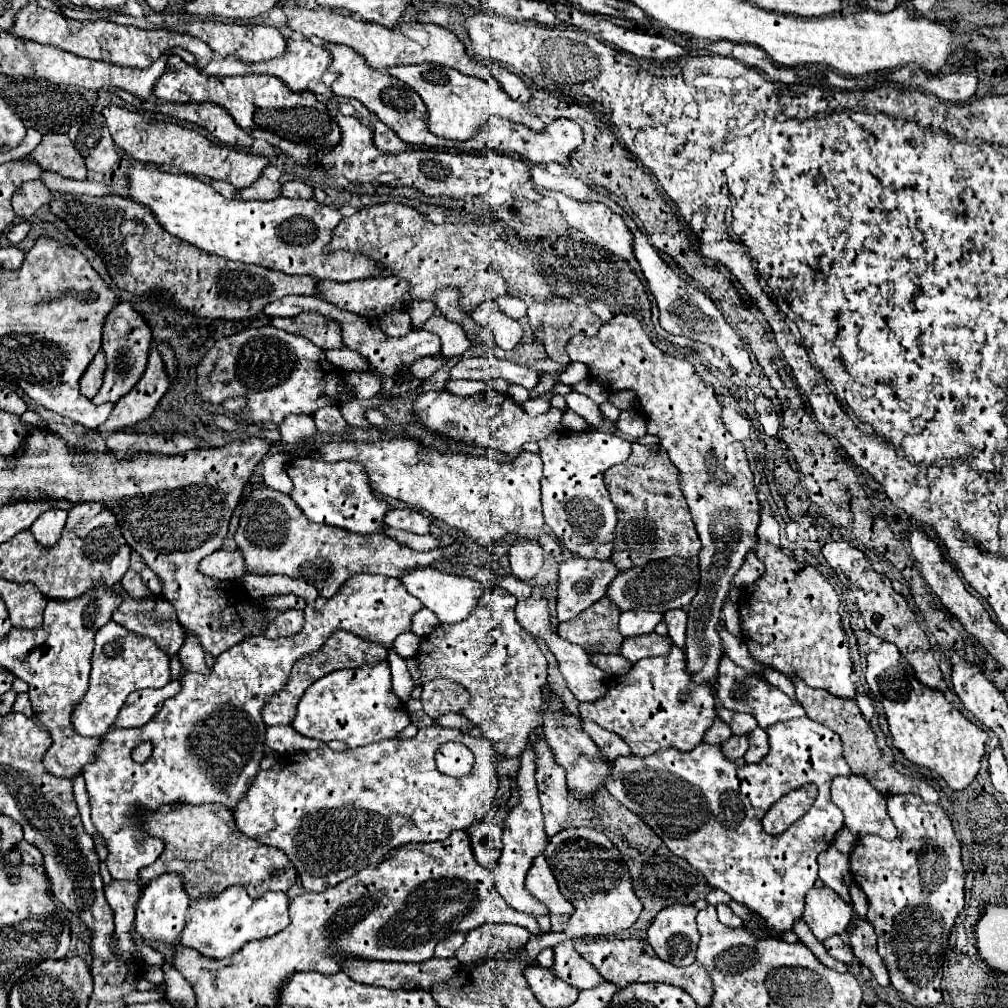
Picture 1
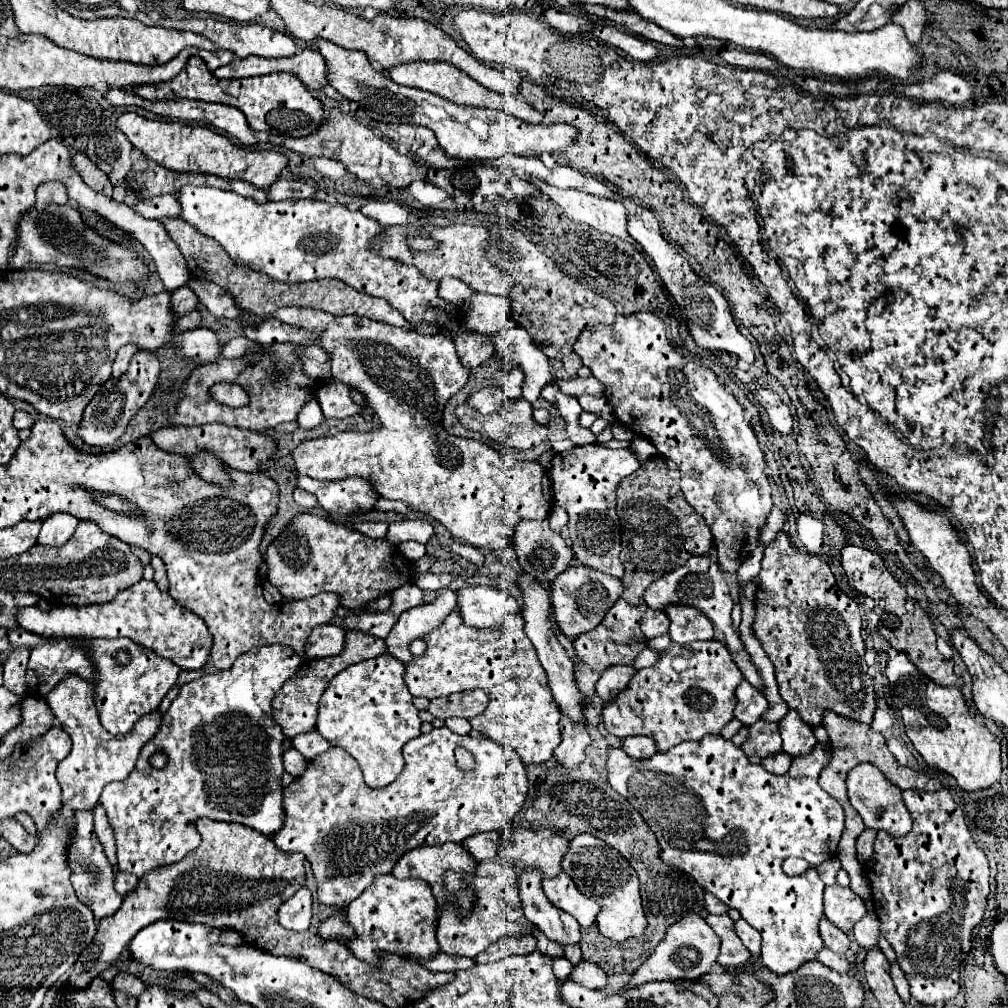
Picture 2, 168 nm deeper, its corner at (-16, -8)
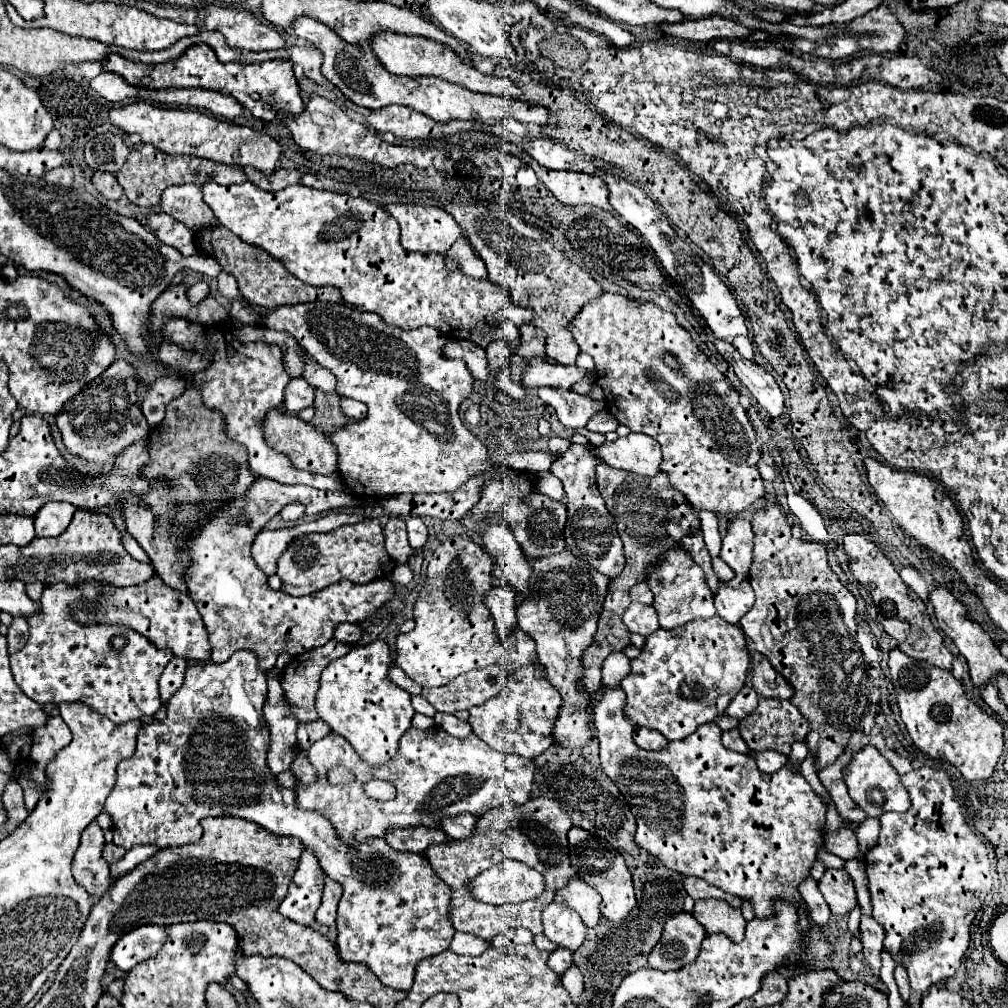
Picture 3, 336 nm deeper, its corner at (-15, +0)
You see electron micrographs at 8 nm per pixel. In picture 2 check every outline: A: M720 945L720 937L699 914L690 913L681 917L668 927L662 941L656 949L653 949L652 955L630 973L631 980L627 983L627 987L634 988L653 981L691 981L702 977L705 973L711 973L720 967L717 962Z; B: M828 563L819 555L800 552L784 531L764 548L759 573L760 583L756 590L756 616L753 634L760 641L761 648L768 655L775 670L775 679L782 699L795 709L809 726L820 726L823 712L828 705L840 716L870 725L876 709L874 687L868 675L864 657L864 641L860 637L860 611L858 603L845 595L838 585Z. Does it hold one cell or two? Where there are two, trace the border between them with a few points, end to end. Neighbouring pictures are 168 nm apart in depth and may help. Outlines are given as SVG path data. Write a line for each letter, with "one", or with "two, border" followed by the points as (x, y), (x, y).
A: one
B: one

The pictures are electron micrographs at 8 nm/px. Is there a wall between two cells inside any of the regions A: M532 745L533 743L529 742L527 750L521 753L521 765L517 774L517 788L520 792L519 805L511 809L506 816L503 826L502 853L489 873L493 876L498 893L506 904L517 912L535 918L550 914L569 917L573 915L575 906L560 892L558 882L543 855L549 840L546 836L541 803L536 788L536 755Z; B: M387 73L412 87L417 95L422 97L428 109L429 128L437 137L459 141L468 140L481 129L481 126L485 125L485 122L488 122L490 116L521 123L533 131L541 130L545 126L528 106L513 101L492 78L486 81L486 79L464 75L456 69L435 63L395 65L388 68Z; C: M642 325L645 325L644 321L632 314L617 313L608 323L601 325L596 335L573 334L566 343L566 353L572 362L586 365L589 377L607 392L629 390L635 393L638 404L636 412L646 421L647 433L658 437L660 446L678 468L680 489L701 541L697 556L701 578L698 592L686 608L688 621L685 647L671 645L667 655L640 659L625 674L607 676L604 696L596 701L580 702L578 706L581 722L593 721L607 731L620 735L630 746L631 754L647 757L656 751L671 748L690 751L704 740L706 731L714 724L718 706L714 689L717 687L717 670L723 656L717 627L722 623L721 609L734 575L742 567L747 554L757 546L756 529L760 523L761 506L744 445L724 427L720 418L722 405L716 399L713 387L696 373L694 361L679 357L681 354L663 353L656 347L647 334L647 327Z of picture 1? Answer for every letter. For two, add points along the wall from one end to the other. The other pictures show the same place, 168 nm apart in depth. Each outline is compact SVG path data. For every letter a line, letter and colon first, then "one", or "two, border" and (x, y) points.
A: two, border (542, 855), (540, 854), (532, 862), (525, 875), (524, 885), (551, 913)
B: one
C: two, border (683, 647), (686, 666), (691, 677), (695, 681), (705, 682), (714, 688)

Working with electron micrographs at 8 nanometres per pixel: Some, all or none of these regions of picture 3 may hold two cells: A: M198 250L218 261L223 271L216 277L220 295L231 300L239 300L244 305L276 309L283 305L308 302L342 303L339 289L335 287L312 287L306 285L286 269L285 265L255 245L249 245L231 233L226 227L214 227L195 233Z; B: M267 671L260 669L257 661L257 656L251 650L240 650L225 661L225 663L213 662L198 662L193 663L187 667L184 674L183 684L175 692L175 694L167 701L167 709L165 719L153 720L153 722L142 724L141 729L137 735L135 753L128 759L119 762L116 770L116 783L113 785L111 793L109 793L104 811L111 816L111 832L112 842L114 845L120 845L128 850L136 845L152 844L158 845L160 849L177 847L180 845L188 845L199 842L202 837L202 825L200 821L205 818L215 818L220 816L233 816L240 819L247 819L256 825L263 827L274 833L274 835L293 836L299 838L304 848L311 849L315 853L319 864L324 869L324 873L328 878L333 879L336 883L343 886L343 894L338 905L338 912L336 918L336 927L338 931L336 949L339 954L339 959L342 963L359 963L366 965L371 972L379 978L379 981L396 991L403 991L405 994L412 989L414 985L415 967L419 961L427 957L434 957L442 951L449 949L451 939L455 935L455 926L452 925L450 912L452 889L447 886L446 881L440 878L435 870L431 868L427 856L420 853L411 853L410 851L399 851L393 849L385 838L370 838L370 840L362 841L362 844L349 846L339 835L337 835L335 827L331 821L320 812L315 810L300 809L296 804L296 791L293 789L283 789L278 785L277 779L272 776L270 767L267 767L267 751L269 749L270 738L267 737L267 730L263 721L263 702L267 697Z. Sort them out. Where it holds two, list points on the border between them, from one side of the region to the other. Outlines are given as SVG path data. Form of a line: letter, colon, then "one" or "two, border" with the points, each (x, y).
A: two, border (223, 271), (226, 270), (235, 279), (239, 292), (249, 304)
B: one

